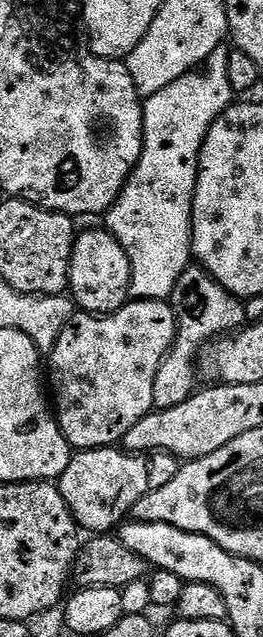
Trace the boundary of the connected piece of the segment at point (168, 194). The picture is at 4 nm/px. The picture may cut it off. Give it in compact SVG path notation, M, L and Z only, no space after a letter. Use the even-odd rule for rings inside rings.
M223 44L207 56L203 65L190 70L175 84L167 84L163 92L155 92L144 99L143 109L143 148L127 184L115 204L104 215L104 225L110 234L119 240L123 252L127 252L127 260L131 264L130 295L140 300L172 299L173 289L183 276L183 272L191 265L191 231L193 229L193 197L197 183L199 156L203 148L203 140L211 128L213 121L234 101L235 95L231 82L227 80L227 56L230 47Z

